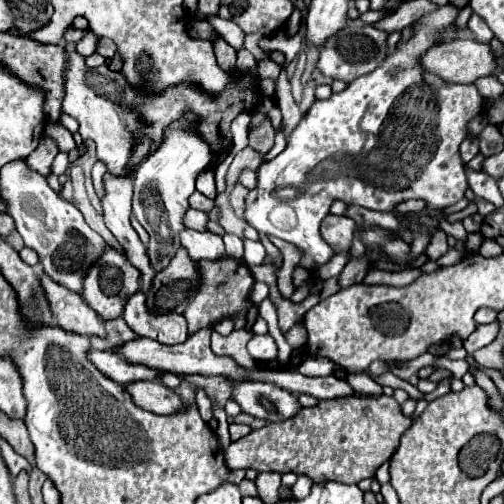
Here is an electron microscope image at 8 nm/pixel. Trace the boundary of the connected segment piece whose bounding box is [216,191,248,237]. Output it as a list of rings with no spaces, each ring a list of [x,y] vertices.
[[[224,191],[224,193],[220,193],[220,195],[216,197],[216,205],[220,207],[220,225],[222,225],[224,231],[242,237],[242,229],[244,229],[248,223],[234,213],[234,209],[232,209],[232,205],[230,205],[230,201],[228,201],[228,195],[230,195],[230,193]]]

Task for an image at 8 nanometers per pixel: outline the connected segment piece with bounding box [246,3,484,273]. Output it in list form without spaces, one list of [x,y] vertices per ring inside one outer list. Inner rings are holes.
[[[448,3],[416,19],[410,25],[414,33],[406,43],[400,43],[378,69],[364,77],[356,77],[342,93],[334,93],[326,101],[316,101],[292,131],[288,147],[276,159],[258,167],[258,187],[252,189],[246,199],[246,221],[254,229],[276,235],[298,247],[302,251],[298,266],[312,273],[312,263],[322,267],[332,259],[334,249],[322,239],[320,223],[330,213],[330,205],[336,199],[374,211],[394,211],[396,205],[406,199],[426,199],[428,205],[436,209],[446,209],[464,199],[468,181],[458,147],[470,135],[468,123],[482,113],[484,99],[476,85],[448,83],[438,75],[424,71],[420,65],[424,51],[460,37],[456,17],[458,9]],[[288,187],[298,191],[296,197],[282,197],[282,191]]]

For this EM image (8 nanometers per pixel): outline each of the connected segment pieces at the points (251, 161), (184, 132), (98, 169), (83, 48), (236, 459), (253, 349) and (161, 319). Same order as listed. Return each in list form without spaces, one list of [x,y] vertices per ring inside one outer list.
[[[252,147],[242,149],[240,153],[236,153],[236,157],[234,157],[234,161],[232,161],[230,169],[228,169],[226,179],[228,179],[228,181],[232,181],[232,187],[234,187],[234,185],[238,183],[240,173],[242,173],[244,169],[256,171],[256,167],[260,165],[260,161],[262,161],[262,155],[258,155]]]
[[[184,115],[180,121],[166,129],[164,141],[156,153],[152,153],[134,175],[134,199],[132,213],[140,225],[148,231],[148,259],[154,271],[168,267],[176,251],[180,249],[180,231],[184,231],[184,215],[190,209],[188,197],[196,191],[196,177],[212,161],[208,143],[194,131],[194,115]]]
[[[98,161],[92,169],[92,181],[94,181],[94,189],[96,189],[96,195],[98,199],[104,197],[104,185],[102,185],[102,179],[104,179],[104,173],[106,173],[106,165],[102,161]]]
[[[86,31],[84,37],[76,43],[76,51],[78,51],[82,57],[88,57],[88,55],[92,55],[92,53],[96,51],[98,41],[100,41],[100,37],[96,37],[92,31]]]
[[[386,395],[328,399],[320,401],[316,407],[304,407],[304,411],[284,423],[266,423],[262,429],[230,443],[224,457],[226,467],[232,471],[256,469],[280,475],[296,473],[310,477],[312,483],[358,483],[374,477],[376,469],[392,457],[402,433],[410,425],[412,419],[404,417],[396,399]]]
[[[254,335],[252,341],[248,343],[248,353],[254,361],[274,361],[278,349],[270,335]]]
[[[142,291],[132,295],[132,299],[128,299],[122,317],[138,337],[148,337],[164,345],[184,343],[188,339],[186,319],[178,313],[152,315],[152,311],[148,311],[144,303]]]

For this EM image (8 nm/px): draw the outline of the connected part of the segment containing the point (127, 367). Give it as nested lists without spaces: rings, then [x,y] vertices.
[[[92,349],[88,353],[88,357],[104,375],[108,375],[110,379],[114,379],[120,385],[130,385],[134,381],[156,381],[162,375],[162,371],[156,371],[152,367],[128,363],[124,357],[116,355],[114,351]]]

